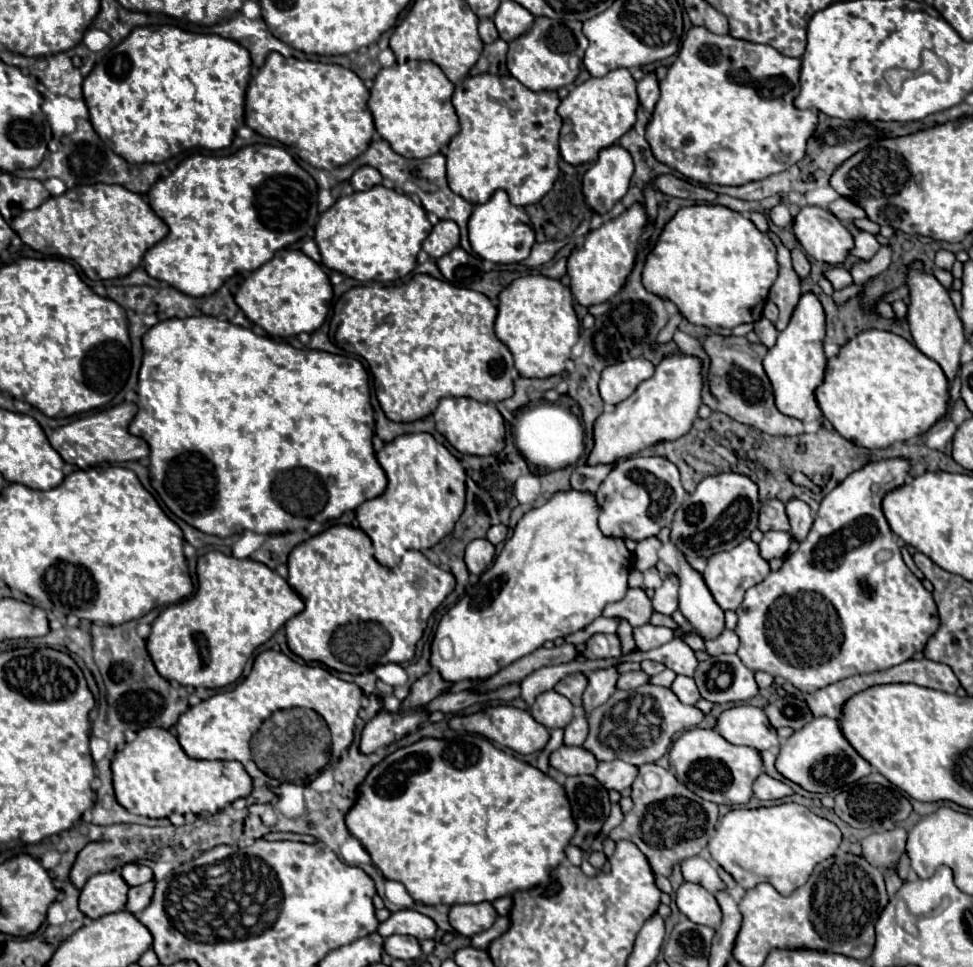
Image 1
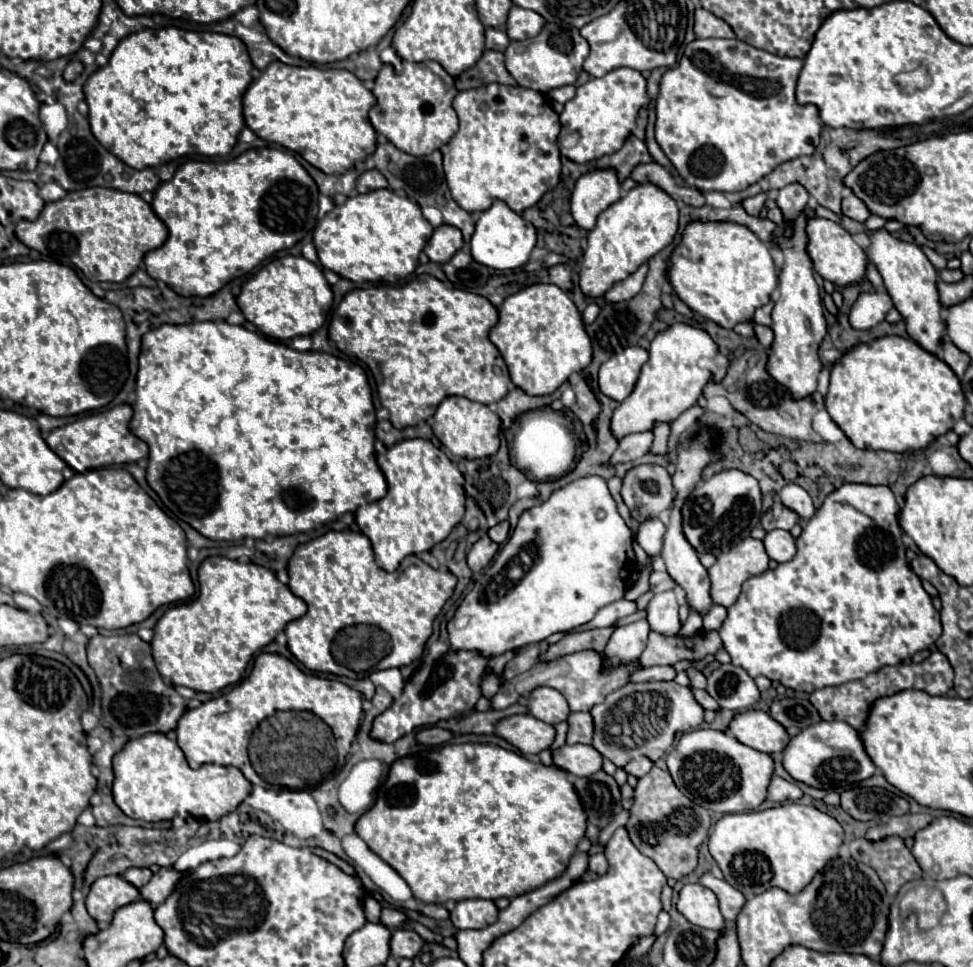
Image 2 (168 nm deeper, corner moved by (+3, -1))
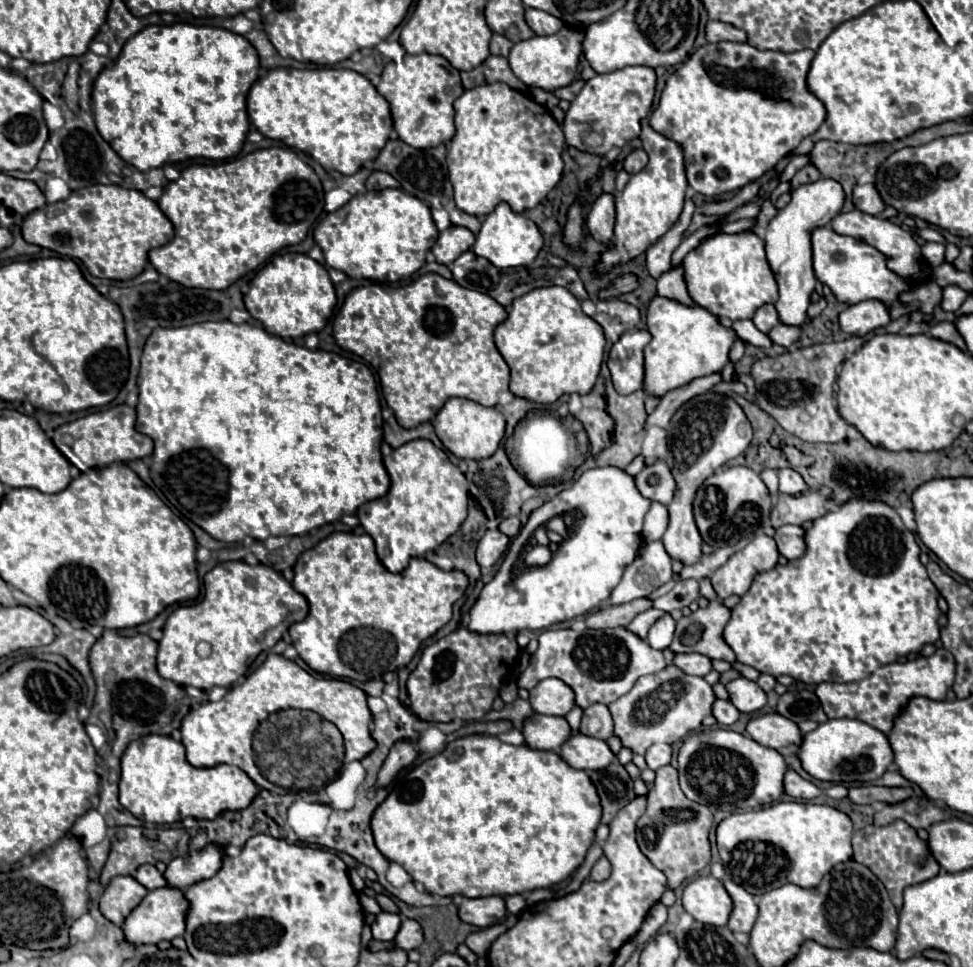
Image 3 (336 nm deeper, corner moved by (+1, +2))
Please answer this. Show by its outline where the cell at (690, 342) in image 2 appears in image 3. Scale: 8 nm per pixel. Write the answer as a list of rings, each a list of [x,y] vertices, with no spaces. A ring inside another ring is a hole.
[[[656,296],[648,306],[648,332],[652,334],[652,342],[644,348],[644,394],[662,398],[666,392],[686,386],[696,378],[708,376],[712,372],[720,372],[728,362],[728,350],[736,338],[734,330],[722,326],[716,316],[708,310],[696,306],[688,308],[674,300]]]

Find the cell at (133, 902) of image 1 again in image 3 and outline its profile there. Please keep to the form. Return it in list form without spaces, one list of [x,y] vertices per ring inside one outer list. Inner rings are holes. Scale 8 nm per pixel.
[[[210,844],[202,850],[194,850],[188,856],[174,858],[164,872],[164,878],[170,888],[186,890],[196,882],[212,878],[220,870],[222,858],[224,858],[222,848],[216,844]]]

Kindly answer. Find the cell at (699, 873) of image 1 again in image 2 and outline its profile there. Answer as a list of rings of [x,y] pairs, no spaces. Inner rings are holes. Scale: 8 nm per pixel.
[[[712,873],[702,875],[700,883],[716,893],[716,897],[718,897],[718,901],[720,901],[720,911],[722,911],[724,919],[726,919],[728,923],[734,923],[736,917],[738,917],[738,913],[740,913],[740,909],[742,909],[744,903],[746,903],[744,895],[742,895],[740,891],[736,891],[730,883],[726,883],[726,881],[722,881],[722,879],[716,879]]]

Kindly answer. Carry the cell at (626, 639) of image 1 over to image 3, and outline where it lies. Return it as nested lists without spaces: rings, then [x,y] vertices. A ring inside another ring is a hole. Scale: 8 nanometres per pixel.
[[[650,608],[650,610],[638,614],[638,616],[636,616],[628,626],[626,626],[626,630],[630,630],[632,634],[636,634],[638,638],[646,640],[646,634],[648,634],[650,626],[652,626],[652,624],[662,616],[662,614],[664,614],[662,610],[654,610],[654,608]]]

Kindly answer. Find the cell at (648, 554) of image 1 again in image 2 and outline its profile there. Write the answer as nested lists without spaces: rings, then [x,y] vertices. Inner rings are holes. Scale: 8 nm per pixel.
[[[658,517],[646,519],[644,523],[640,523],[638,533],[636,533],[636,541],[640,543],[640,547],[648,553],[648,556],[655,557],[653,564],[655,571],[666,571],[664,561],[660,557],[664,533],[666,533],[666,527],[664,527],[662,519],[658,519]]]

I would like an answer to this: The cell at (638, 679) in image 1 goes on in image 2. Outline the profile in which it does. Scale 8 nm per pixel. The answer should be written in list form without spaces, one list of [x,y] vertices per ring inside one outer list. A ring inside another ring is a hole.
[[[672,665],[648,667],[632,673],[632,681],[672,681],[676,677],[676,669]]]

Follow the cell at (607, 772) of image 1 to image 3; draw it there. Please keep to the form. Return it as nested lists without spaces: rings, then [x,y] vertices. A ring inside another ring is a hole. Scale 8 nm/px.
[[[654,744],[654,746],[650,746],[650,748],[646,750],[644,758],[646,758],[648,768],[658,770],[660,766],[670,764],[670,758],[672,758],[672,748],[670,748],[670,744]]]

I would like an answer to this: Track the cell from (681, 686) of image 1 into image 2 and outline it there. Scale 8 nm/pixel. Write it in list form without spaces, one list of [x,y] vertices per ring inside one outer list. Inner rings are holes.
[[[692,689],[694,691],[694,697],[696,701],[704,707],[704,709],[710,709],[710,711],[720,711],[720,705],[706,693],[706,691],[700,691],[700,689]]]

